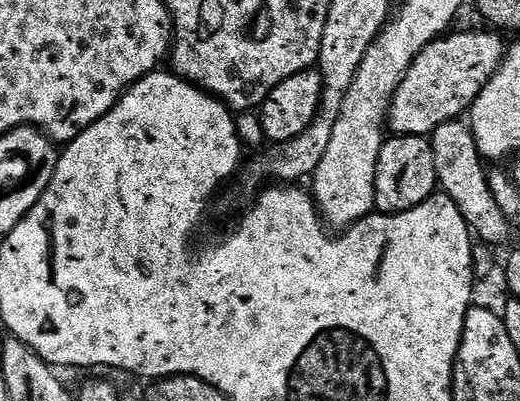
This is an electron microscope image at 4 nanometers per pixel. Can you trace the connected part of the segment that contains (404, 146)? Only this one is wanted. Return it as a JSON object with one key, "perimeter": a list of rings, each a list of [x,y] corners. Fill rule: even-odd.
{"perimeter":[[[392,135],[384,139],[377,158],[375,207],[384,216],[401,214],[421,206],[437,188],[433,146],[425,136]]]}

